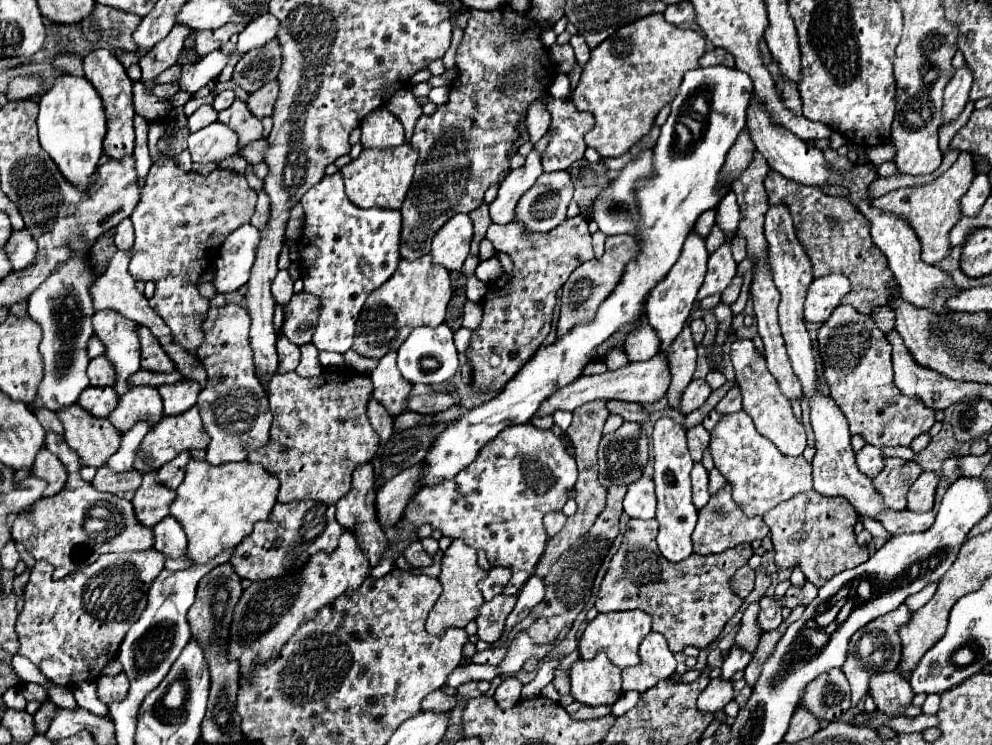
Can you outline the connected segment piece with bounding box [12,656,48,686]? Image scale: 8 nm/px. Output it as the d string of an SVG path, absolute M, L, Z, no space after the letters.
M14 656L14 660L12 660L12 670L14 670L14 674L18 674L18 678L20 678L22 682L36 682L36 684L40 684L40 686L46 686L46 682L48 682L48 680L42 678L40 670L38 670L30 660L26 660L26 658L22 658L22 656Z

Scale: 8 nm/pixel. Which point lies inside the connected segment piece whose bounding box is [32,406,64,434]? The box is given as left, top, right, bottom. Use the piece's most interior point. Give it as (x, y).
(47, 418)

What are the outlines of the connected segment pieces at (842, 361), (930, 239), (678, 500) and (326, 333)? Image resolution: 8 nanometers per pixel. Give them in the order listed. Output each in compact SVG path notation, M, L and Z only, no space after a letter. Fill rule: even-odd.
M838 306L830 318L820 326L818 330L818 346L820 346L820 356L824 360L824 378L830 386L830 396L836 400L840 410L844 412L848 424L850 424L850 434L862 434L864 440L872 446L908 446L916 436L928 432L932 428L934 420L934 410L926 408L918 398L904 396L892 380L892 360L890 352L892 346L878 330L874 320L866 314L860 314L852 306Z
M966 152L958 154L958 160L934 182L926 186L916 186L916 188L902 188L890 194L884 194L880 198L870 200L870 206L880 210L880 212L890 212L904 222L912 226L920 240L920 258L926 264L940 262L948 254L948 232L950 228L960 220L958 214L958 198L962 198L962 192L966 192L966 186L970 186L970 178L974 178L974 166L972 166L972 156Z
M660 418L656 422L652 440L654 440L654 484L658 498L656 520L660 524L656 540L664 558L668 558L670 562L680 562L692 554L690 534L698 518L698 510L692 504L692 486L690 486L690 470L694 460L686 446L686 430L682 428L682 424L676 424L670 418Z
M342 174L324 176L300 200L306 216L304 236L300 244L300 268L304 292L322 300L322 312L314 332L314 346L344 354L352 346L356 318L376 288L394 274L400 256L400 210L358 208L346 198Z

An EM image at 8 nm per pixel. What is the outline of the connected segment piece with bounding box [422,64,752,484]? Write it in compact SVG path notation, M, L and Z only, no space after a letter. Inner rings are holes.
M720 64L720 66L710 66L710 68L696 68L696 70L690 70L684 74L676 96L670 102L670 116L664 122L664 126L660 128L660 136L658 136L658 142L654 146L654 174L652 174L652 178L638 184L638 202L640 202L640 214L642 214L642 218L638 222L640 254L636 256L636 260L632 260L628 264L628 268L626 268L622 280L618 282L616 290L602 302L602 306L598 308L592 322L584 322L584 324L574 326L570 330L570 334L562 336L554 344L536 352L496 398L468 410L462 418L458 418L456 424L450 424L448 428L442 430L442 434L434 440L432 448L428 450L428 454L424 458L422 484L434 484L438 480L452 478L464 466L468 466L476 458L482 444L496 438L498 432L502 432L510 424L528 422L530 416L538 410L540 402L546 400L546 396L554 394L556 388L570 384L574 378L578 378L582 374L582 368L592 360L594 350L610 334L614 334L618 330L618 326L632 322L634 318L640 316L642 304L646 302L650 290L658 284L656 280L662 280L666 276L666 272L670 270L670 266L678 260L678 254L682 250L682 242L686 240L686 234L694 228L696 218L704 210L716 208L718 202L722 200L722 196L726 194L724 188L718 190L718 174L720 174L720 168L724 164L724 158L726 158L730 146L736 142L738 134L742 132L742 128L746 124L746 108L750 104L750 98L752 98L752 78L738 68L728 68L728 66Z

